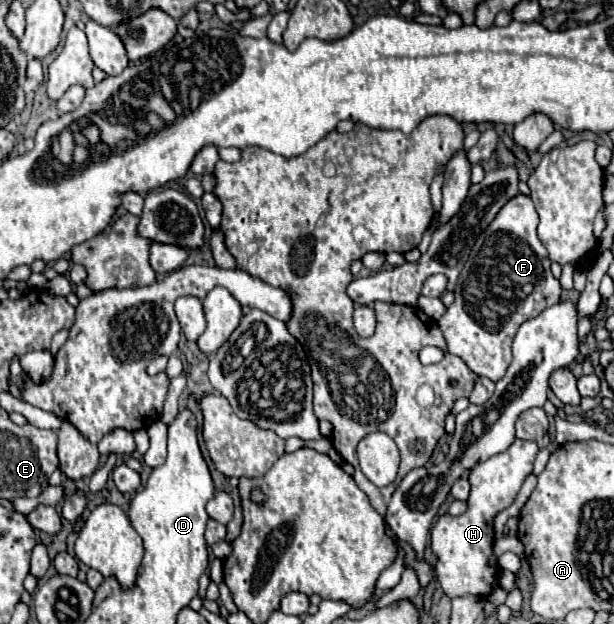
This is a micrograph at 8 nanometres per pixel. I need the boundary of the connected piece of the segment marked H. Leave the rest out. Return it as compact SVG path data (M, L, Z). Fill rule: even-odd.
M514 440L514 444L482 464L470 470L470 496L466 500L468 508L462 516L440 516L432 526L432 552L436 554L436 578L444 594L452 598L460 596L482 596L488 598L500 584L500 568L490 564L494 546L494 518L498 512L508 508L520 492L526 476L532 472L538 446L532 440Z

